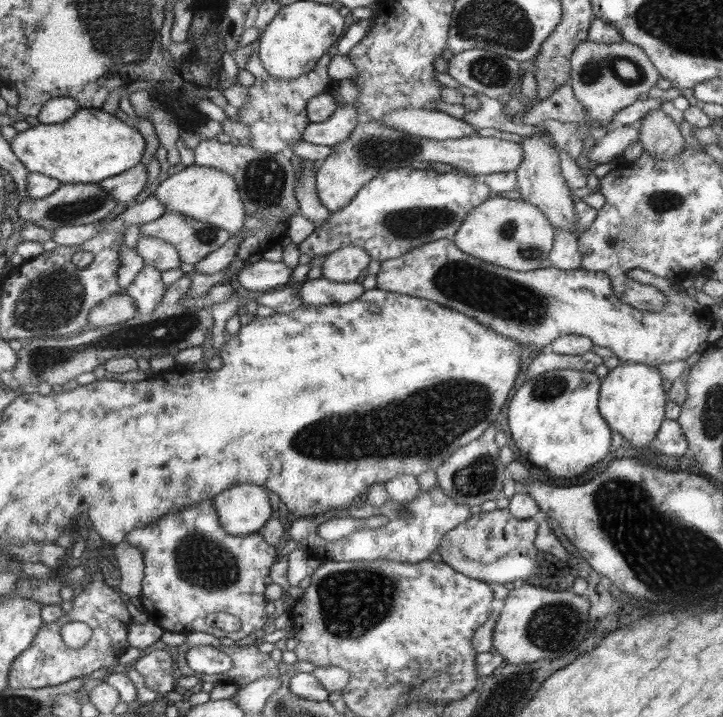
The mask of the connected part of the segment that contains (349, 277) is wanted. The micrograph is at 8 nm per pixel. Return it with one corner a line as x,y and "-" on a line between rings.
356,245
342,247
332,255
326,255
325,259
320,263
323,273
322,277
339,283
356,281
358,277
362,276
360,273
368,268
370,260
371,257
365,248

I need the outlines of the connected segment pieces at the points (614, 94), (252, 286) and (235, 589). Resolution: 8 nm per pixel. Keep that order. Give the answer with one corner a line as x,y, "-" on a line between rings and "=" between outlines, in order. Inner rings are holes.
626,40
612,42
612,44
598,44
594,41
586,41
578,44
577,50
572,56
572,78
569,85
576,96
576,100
586,108
586,124
576,126
580,138
594,136
596,128
608,126
613,123
613,116
617,112
624,111
631,104
637,102
640,94
648,93
650,88
656,86
661,73
653,64
645,52
637,44
=
261,259
255,264
250,263
249,266
245,266
240,272
238,272
238,282
252,292
264,292
277,290
283,286
287,286
292,283
292,273
294,269
284,262
269,262
268,260
=
204,499
145,527
136,527
126,540
144,554
144,578
138,596
143,612
165,631
185,635
208,632
237,641
266,624
264,580
276,563
274,545
259,532
248,536
228,534
211,500
-
211,612
233,614
240,620
241,628
229,633
209,626
206,616

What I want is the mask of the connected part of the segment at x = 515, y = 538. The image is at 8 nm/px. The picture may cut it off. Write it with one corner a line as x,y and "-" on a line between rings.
508,509
492,512
480,511
468,521
448,532
439,548
443,562
453,566
458,572
488,584
506,584
516,580
530,580
540,574
537,531
540,528
533,518
514,518

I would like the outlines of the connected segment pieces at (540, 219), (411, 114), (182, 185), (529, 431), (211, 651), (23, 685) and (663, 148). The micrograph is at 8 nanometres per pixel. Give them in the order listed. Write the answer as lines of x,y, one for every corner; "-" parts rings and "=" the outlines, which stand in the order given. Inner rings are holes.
492,196
469,212
452,240
469,256
516,272
552,265
549,255
554,246
553,224
536,205
528,201
=
402,108
392,111
379,123
408,136
434,140
478,136
474,126
439,109
=
196,163
189,167
184,166
184,168
176,172
176,174
169,176
158,186
158,188
156,188
156,194
154,196
167,207
168,212
176,211
193,220
214,224
217,228
225,229
228,233
238,234
242,232
246,220
248,219
244,198
241,197
240,185
234,180
234,177
224,171
200,166
=
562,369
527,379
508,404
508,426
522,457
552,476
580,476
610,452
612,430
600,413
602,379
592,372
=
199,645
188,648
186,662
197,674
221,675
229,672
234,666
234,660
222,648
211,645
=
104,576
97,577
75,598
72,598
72,610
65,612
58,620
51,623
43,623
41,630
37,632
33,639
33,646
18,655
14,659
13,666
9,672
9,688
12,689
45,689
55,685
69,683
70,680
83,678
96,670
113,669
118,665
118,659
128,648
129,627
132,626
132,615
126,609
126,603
122,596
114,588
110,587
104,581
-
67,622
85,622
92,629
91,639
84,648
70,648
63,642
61,637
62,625
=
660,108
640,120
638,131
642,148
656,160
678,158
685,150
686,140
680,126

